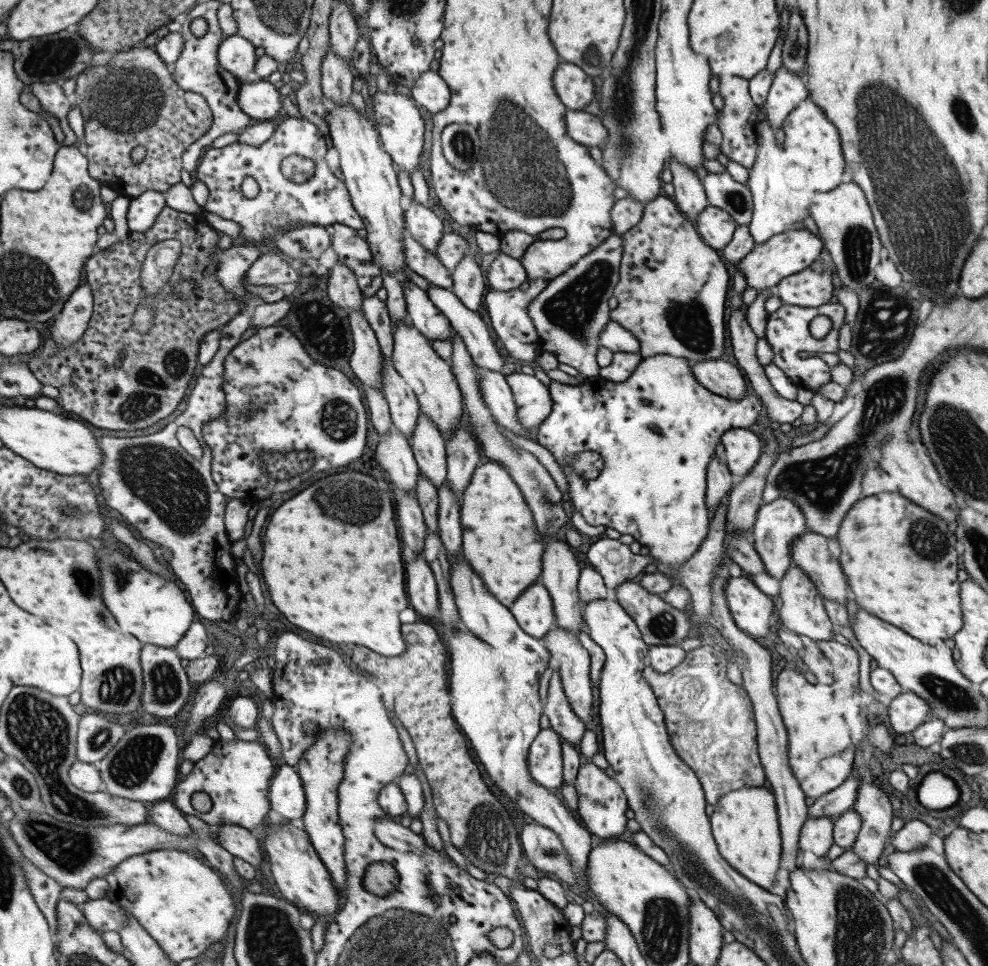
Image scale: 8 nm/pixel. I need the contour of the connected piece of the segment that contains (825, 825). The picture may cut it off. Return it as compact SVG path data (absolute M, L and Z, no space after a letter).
M808 815L804 824L801 826L799 836L799 847L805 851L810 850L816 856L827 856L833 842L833 824L835 818L820 816L814 818Z

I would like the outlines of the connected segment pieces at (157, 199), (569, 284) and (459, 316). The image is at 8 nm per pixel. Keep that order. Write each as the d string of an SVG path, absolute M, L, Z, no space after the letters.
M146 191L136 198L130 198L126 215L129 230L146 232L152 228L156 217L166 207L166 196L156 191Z
M612 234L573 267L552 279L528 305L528 316L535 324L542 350L551 352L559 363L576 368L588 378L598 377L601 369L597 363L599 334L611 321L608 300L619 281L622 242L622 235Z
M432 283L427 290L428 298L434 306L448 318L452 328L464 341L470 356L478 367L500 373L504 366L493 337L477 312L468 310L462 301L451 291Z

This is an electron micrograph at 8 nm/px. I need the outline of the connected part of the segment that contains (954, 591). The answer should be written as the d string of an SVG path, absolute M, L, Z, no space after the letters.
M882 491L858 500L840 523L837 536L839 563L860 608L890 622L922 642L950 640L963 625L960 582L956 578L960 549L953 527L937 514L913 503L900 493Z

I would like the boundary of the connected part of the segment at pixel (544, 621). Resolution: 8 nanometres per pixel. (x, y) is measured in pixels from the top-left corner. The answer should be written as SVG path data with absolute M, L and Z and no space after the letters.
M540 579L524 589L509 609L519 627L535 639L542 640L556 626L552 597Z

